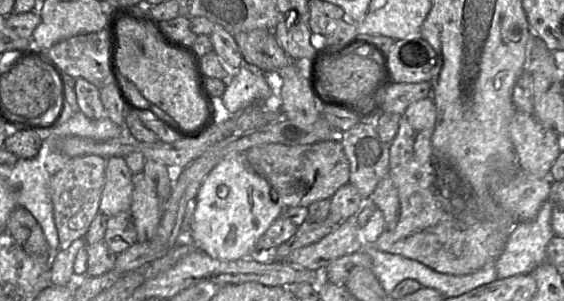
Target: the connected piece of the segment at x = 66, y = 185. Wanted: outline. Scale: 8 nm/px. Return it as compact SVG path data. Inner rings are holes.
M97 155L79 156L50 179L50 196L53 203L54 221L61 248L74 240L84 238L89 226L99 212L102 189L105 183L106 159Z

